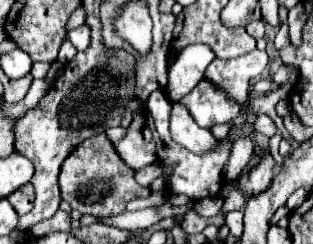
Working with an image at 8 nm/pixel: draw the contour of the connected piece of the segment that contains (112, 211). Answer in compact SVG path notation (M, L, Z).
M106 134L84 140L78 148L64 160L58 176L62 200L70 204L72 210L90 214L94 218L118 216L124 212L126 204L134 198L148 198L150 190L134 180L134 170L118 158L114 146L108 142Z

